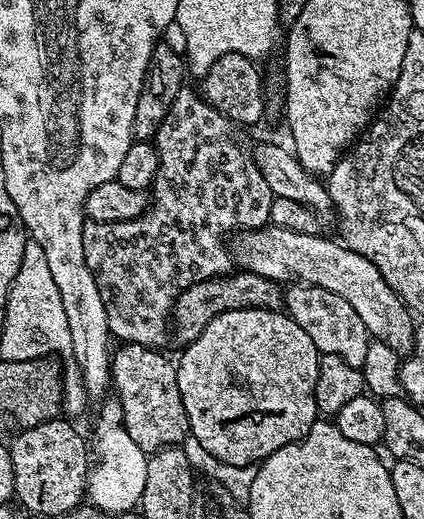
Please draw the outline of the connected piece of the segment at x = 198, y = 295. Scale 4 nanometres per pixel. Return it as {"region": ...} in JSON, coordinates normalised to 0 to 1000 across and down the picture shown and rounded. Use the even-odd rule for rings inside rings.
{"region":[[[550,520],[535,532],[507,532],[493,539],[450,547],[446,555],[429,559],[429,566],[415,576],[415,586],[406,593],[401,632],[410,642],[410,655],[417,655],[425,667],[441,667],[448,659],[458,659],[458,651],[467,651],[467,644],[476,644],[476,636],[486,636],[495,618],[514,613],[514,605],[573,593],[660,597],[672,592],[672,586],[672,557],[653,541],[583,520]]]}

